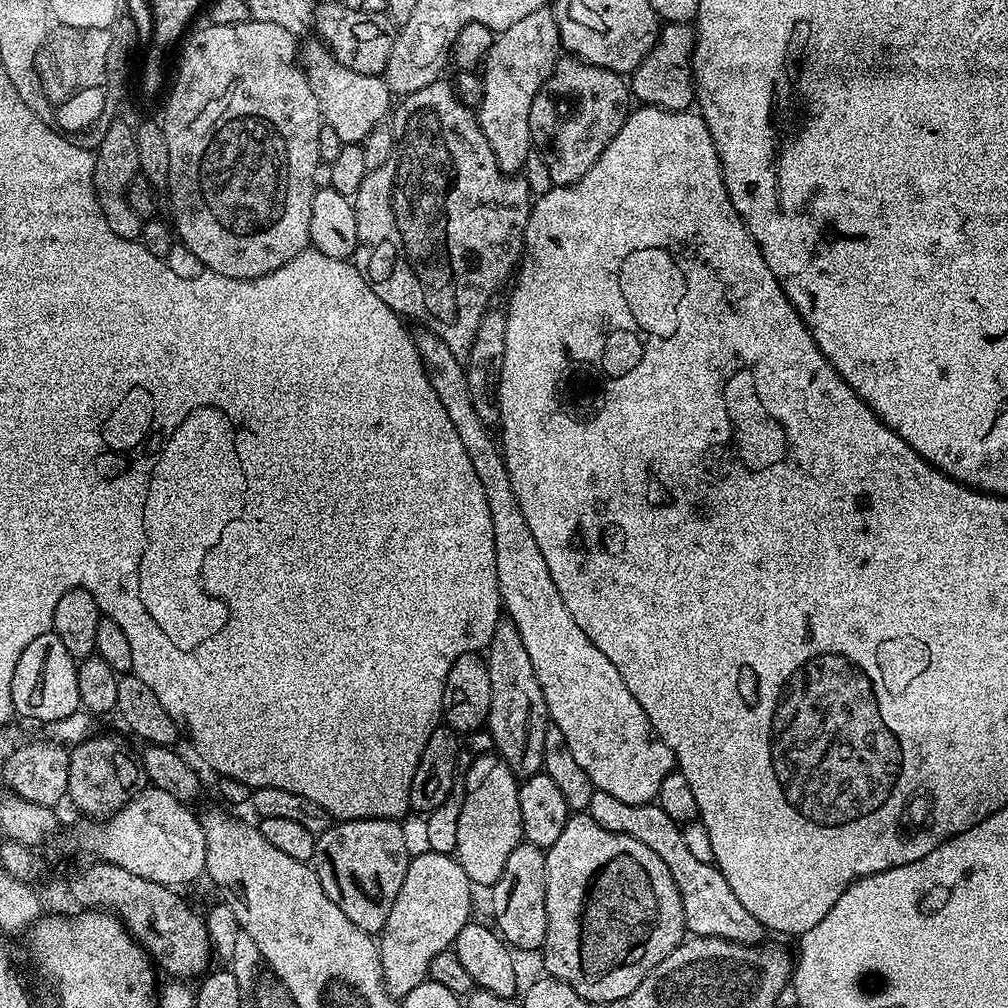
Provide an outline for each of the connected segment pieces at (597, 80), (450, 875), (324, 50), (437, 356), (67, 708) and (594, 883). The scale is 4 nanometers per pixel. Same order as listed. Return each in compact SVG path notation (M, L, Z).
M575 58L557 59L550 78L546 78L542 90L538 90L534 98L534 106L530 106L532 142L535 151L540 153L550 170L553 185L578 182L578 178L582 178L582 174L586 174L586 170L590 170L590 166L598 162L602 150L606 150L618 130L622 130L630 111L628 102L630 103L629 85L621 73L611 72L602 66L594 66Z
M421 852L421 856L409 859L402 890L398 890L398 898L390 906L390 918L378 936L384 984L388 993L397 998L410 994L414 986L429 979L430 962L455 945L458 930L470 923L468 915L472 912L474 885L455 855Z
M319 38L311 39L306 41L305 44L303 41L299 45L298 59L310 82L310 88L314 90L314 98L318 98L323 123L330 125L338 134L338 138L342 138L344 144L360 144L389 115L394 104L394 99L392 100L393 89L389 88L381 77L358 74L358 70L350 70L346 66L342 66L342 62L338 62L338 58L334 58L334 54L323 40Z
M427 330L417 331L414 339L430 386L434 386L438 402L442 402L446 414L450 414L450 422L454 422L454 430L458 430L458 438L462 438L462 446L466 446L466 454L470 454L470 462L474 462L474 474L478 474L478 482L482 482L486 506L490 506L490 522L494 526L494 562L498 570L500 603L507 619L512 621L518 634L522 634L522 646L526 646L526 654L530 654L530 666L534 666L542 698L546 698L549 721L562 730L562 738L566 738L566 746L570 746L574 762L582 766L595 791L614 794L614 798L621 802L653 803L662 786L662 778L676 768L670 746L656 737L650 718L646 718L646 710L642 710L642 706L638 706L638 698L626 690L626 682L622 682L622 674L614 670L614 662L610 662L610 658L606 658L606 654L602 654L602 650L586 638L582 626L578 626L570 610L566 610L566 602L562 602L562 594L558 594L558 586L554 578L550 578L550 566L546 566L546 558L542 558L542 550L538 550L534 533L530 526L526 526L526 518L522 518L522 506L518 506L518 498L514 498L514 486L510 486L510 474L504 465L504 453L497 437L478 418L470 402L467 374L461 357L454 355L442 338Z
M47 632L42 634L42 638L34 638L34 642L30 642L26 650L22 650L22 658L18 658L18 666L14 666L12 706L15 715L25 716L28 720L47 722L66 718L81 711L77 663L77 657L72 656L70 650L66 650L62 638L58 638L56 632Z
M586 814L569 815L558 842L546 849L546 938L544 968L553 980L566 982L594 1006L626 998L686 939L682 898L666 862L626 834L602 830Z

